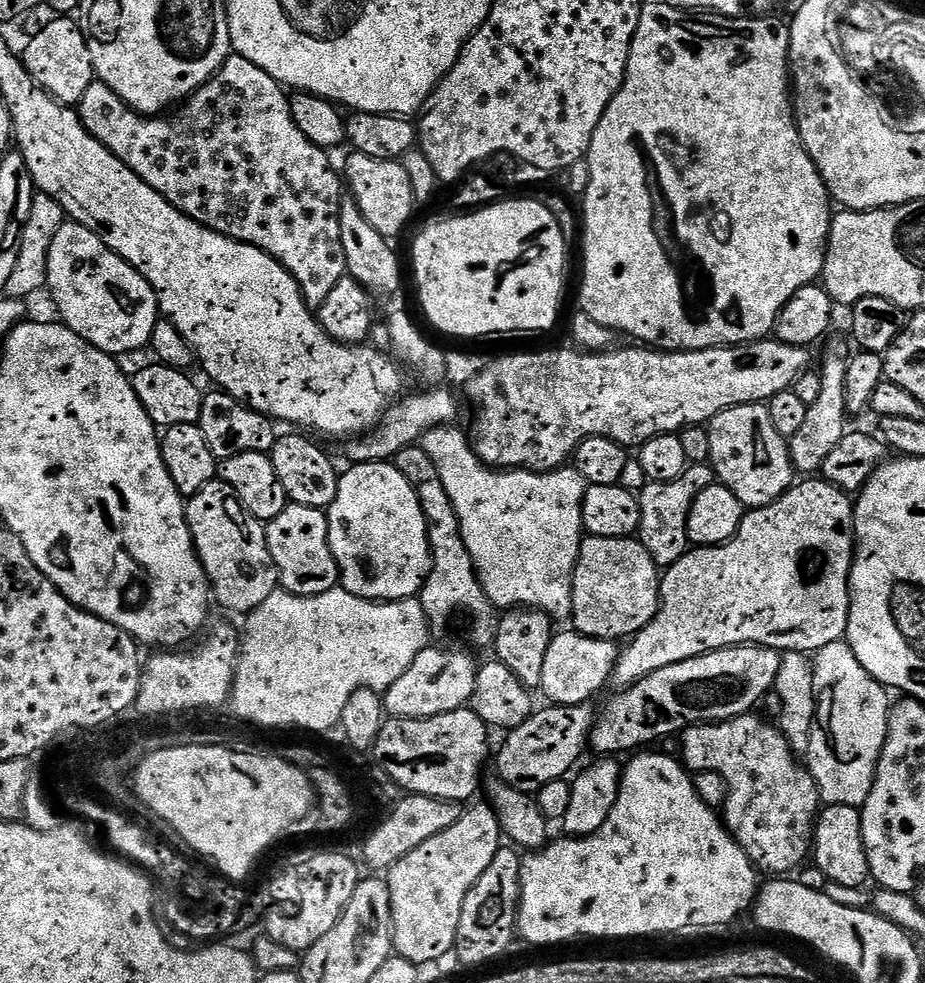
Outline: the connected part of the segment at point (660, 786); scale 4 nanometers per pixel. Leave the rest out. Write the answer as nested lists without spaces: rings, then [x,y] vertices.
[[[648,750],[643,754],[636,754],[631,757],[632,760],[623,769],[620,778],[620,793],[614,802],[614,810],[610,810],[610,818],[606,818],[606,822],[602,822],[602,826],[594,834],[589,836],[574,836],[571,838],[563,838],[564,840],[553,839],[551,842],[544,845],[543,848],[538,848],[529,851],[527,855],[521,859],[520,862],[520,915],[518,917],[518,936],[522,941],[525,940],[528,944],[564,944],[567,940],[576,940],[579,936],[593,936],[596,940],[624,940],[627,936],[664,936],[667,932],[684,932],[687,928],[720,928],[723,924],[728,924],[731,920],[736,920],[744,911],[751,909],[755,905],[758,895],[758,884],[756,888],[756,876],[758,877],[758,869],[752,863],[752,859],[744,852],[744,847],[741,846],[740,841],[736,839],[735,835],[730,831],[727,824],[718,815],[717,809],[708,805],[703,801],[698,790],[696,789],[696,781],[693,773],[679,759],[676,760],[672,756],[663,756],[660,752],[652,752],[656,750]]]

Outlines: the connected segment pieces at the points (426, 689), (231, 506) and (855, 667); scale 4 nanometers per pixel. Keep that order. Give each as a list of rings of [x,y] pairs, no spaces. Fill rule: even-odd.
[[[429,646],[410,662],[410,670],[394,682],[382,699],[387,715],[401,720],[425,720],[463,708],[474,694],[474,682],[478,671],[477,661],[472,661],[464,650],[447,652],[444,646]],[[465,652],[465,653],[464,653]]]
[[[217,478],[202,486],[202,490],[187,501],[186,511],[192,541],[208,576],[215,603],[217,600],[232,612],[247,614],[278,591],[280,571],[270,554],[265,525],[240,505],[240,499],[226,482]]]
[[[846,640],[819,648],[812,660],[812,673],[816,691],[816,722],[812,725],[806,767],[812,773],[825,805],[861,809],[874,786],[882,746],[886,746],[889,689],[864,669]]]

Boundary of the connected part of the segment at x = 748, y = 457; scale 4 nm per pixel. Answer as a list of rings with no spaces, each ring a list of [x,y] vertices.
[[[767,403],[743,404],[722,410],[706,427],[710,434],[710,467],[717,481],[725,484],[745,509],[766,506],[792,487],[794,469],[788,440],[774,430]]]

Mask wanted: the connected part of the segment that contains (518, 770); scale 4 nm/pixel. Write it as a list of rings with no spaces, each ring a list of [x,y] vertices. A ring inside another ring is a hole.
[[[562,704],[547,706],[533,711],[526,722],[511,729],[496,756],[496,768],[499,779],[506,784],[513,784],[515,788],[523,789],[524,784],[541,786],[555,780],[565,779],[568,771],[575,766],[583,754],[584,748],[589,747],[588,736],[592,732],[594,723],[593,705]]]

